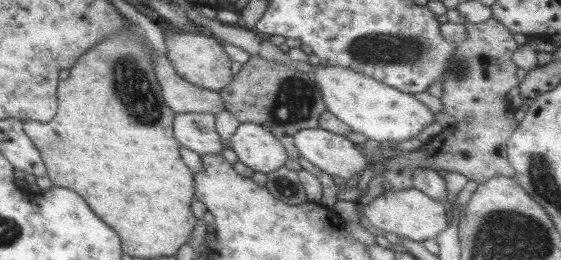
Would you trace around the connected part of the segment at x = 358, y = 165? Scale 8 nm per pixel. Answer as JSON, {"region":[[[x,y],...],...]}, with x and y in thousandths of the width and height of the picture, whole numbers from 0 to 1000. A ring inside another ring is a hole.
{"region":[[[569,485],[554,496],[533,496],[520,531],[533,600],[586,677],[601,677],[619,696],[626,677],[635,673],[640,688],[647,658],[656,650],[651,596],[642,596],[626,542],[608,519],[579,504]]]}

